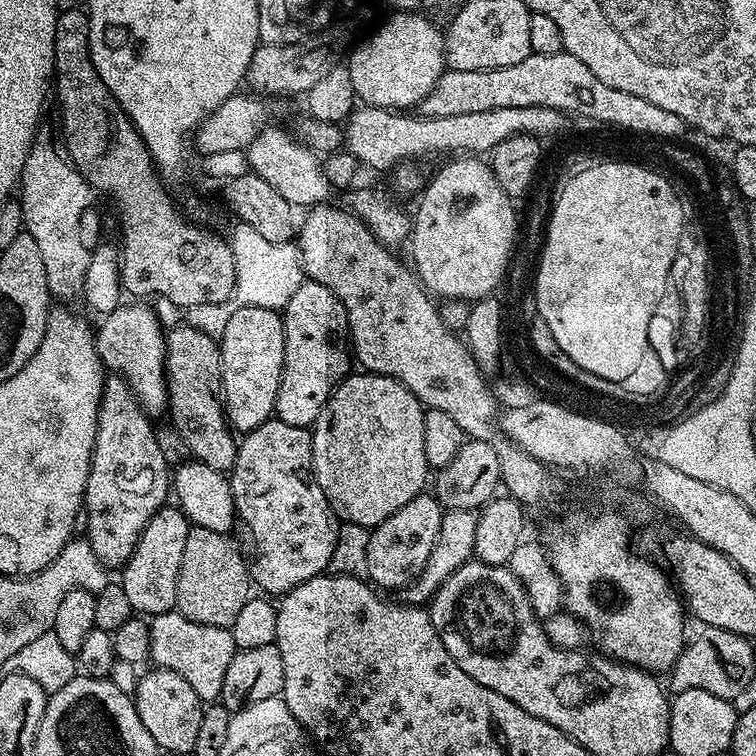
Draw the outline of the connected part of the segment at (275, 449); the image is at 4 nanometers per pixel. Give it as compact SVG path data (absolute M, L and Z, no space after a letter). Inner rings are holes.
M273 418L247 433L239 441L230 483L239 523L248 527L256 543L256 561L253 559L250 564L250 580L255 587L257 584L262 591L280 598L329 567L341 521L312 474L312 433L308 428L286 426L286 422Z

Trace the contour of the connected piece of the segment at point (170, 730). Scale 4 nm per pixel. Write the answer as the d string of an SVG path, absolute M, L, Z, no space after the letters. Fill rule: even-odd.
M152 668L137 679L136 691L133 700L136 703L138 716L142 724L154 738L157 747L161 750L188 754L192 752L198 738L198 729L203 716L203 703L198 694L190 687L190 682L180 674L165 668Z

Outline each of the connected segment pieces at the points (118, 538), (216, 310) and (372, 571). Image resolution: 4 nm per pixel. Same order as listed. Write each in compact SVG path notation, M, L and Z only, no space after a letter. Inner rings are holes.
M109 375L104 381L104 393L100 399L92 465L82 505L89 515L86 539L94 550L94 554L98 554L98 558L104 563L105 568L109 570L123 569L138 546L138 538L142 534L142 530L146 530L146 522L150 522L150 518L159 508L165 507L167 500L164 499L167 496L169 499L170 465L166 462L166 458L162 458L162 450L158 450L156 428L153 421L144 412L123 376Z
M243 222L235 225L236 233L230 236L232 250L236 254L236 289L232 296L221 304L207 304L206 306L194 306L183 313L170 298L157 296L154 300L154 309L157 318L164 326L175 326L181 323L189 324L194 330L202 330L202 334L210 334L220 337L222 330L226 330L226 322L230 322L230 314L234 314L236 308L244 308L248 304L257 303L256 288L252 284L288 284L295 286L304 283L304 264L300 260L300 250L295 243L283 244L280 240L271 240L261 229L252 224Z
M432 494L410 498L402 510L394 510L390 518L377 524L370 531L370 546L366 546L366 576L377 589L403 590L419 578L434 546L438 542L438 530L442 526L445 509Z

